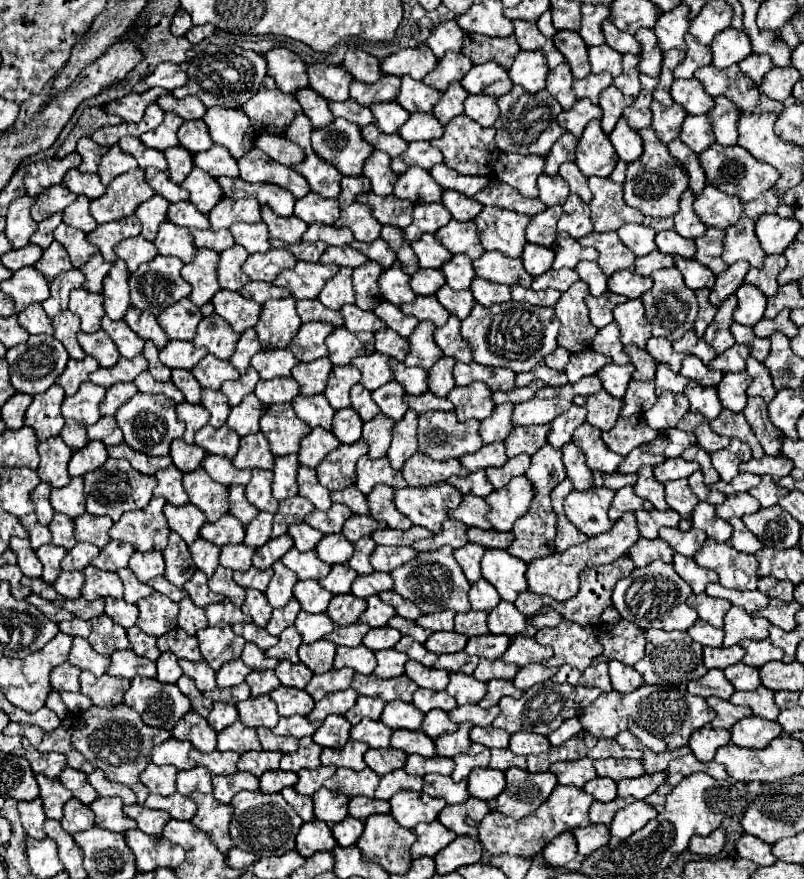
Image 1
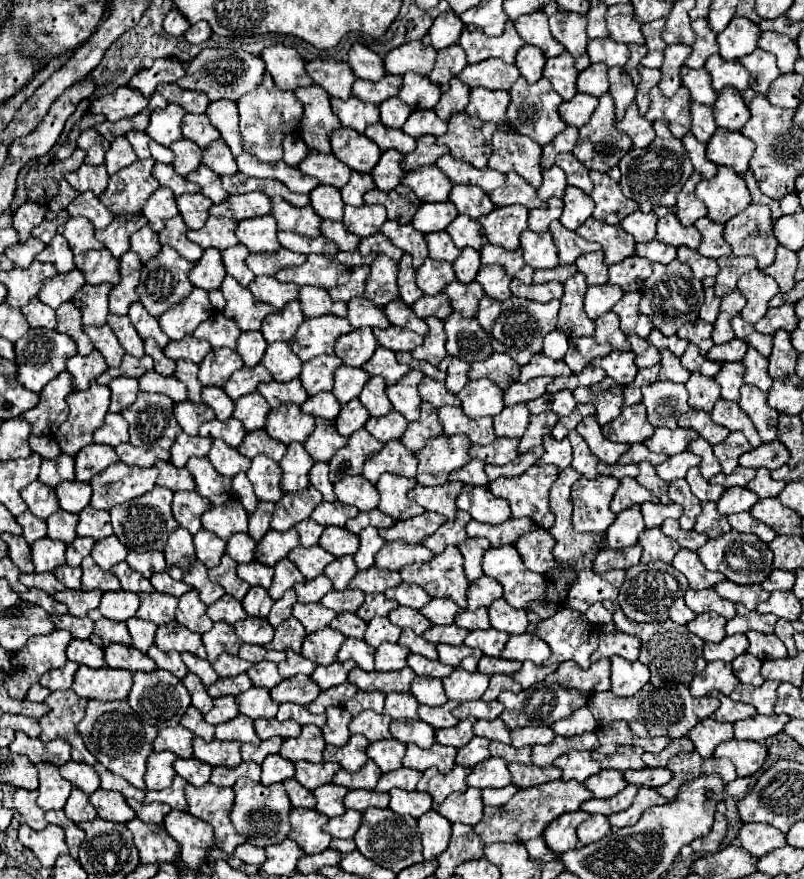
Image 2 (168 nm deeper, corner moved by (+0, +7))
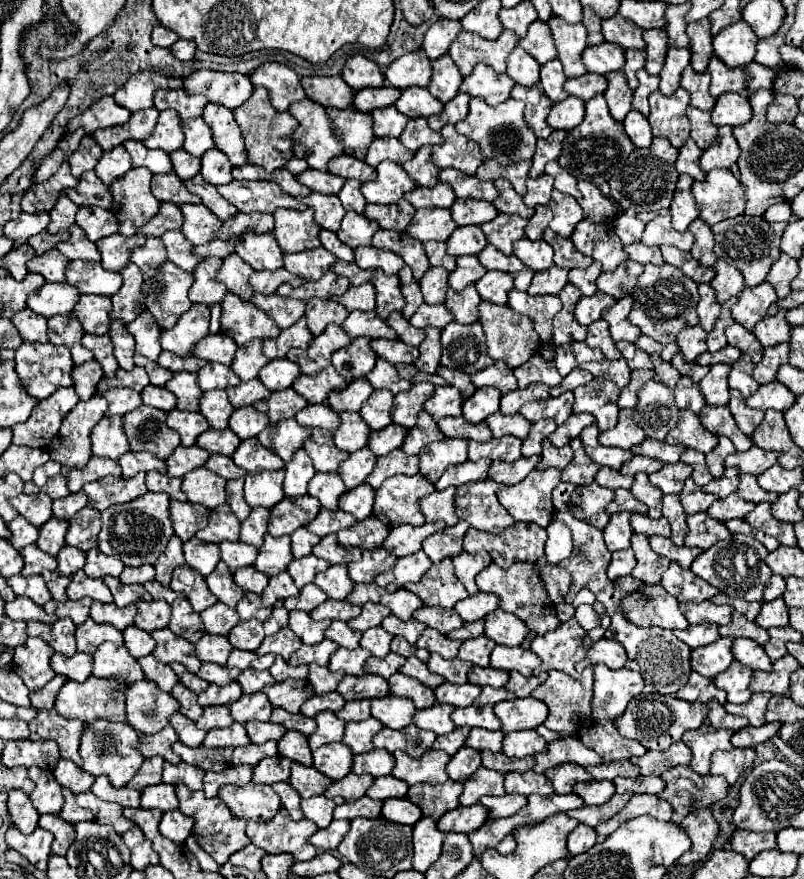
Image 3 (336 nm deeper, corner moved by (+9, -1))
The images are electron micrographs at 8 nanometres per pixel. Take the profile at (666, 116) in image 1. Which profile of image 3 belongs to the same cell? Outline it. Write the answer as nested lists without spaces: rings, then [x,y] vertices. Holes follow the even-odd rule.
[[[678,89],[674,95],[666,97],[660,91],[650,95],[650,115],[648,123],[654,137],[664,137],[672,147],[680,147],[690,137],[690,123],[686,117],[686,107],[690,105],[690,95],[686,89]]]

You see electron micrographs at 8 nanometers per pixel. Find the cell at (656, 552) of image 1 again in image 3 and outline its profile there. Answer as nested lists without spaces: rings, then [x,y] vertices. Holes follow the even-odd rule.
[[[634,535],[632,537],[632,549],[634,549],[636,559],[638,559],[638,565],[634,567],[632,577],[640,579],[642,583],[648,583],[648,585],[660,583],[660,577],[668,569],[670,561],[652,551],[646,535]]]

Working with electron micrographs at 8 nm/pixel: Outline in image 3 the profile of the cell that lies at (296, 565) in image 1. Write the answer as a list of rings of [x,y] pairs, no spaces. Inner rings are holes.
[[[306,555],[306,557],[302,557],[302,559],[294,559],[294,561],[288,565],[288,573],[292,575],[296,587],[302,589],[304,585],[308,585],[308,583],[314,581],[316,573],[320,573],[320,571],[324,571],[324,569],[328,569],[328,567],[330,567],[330,565],[328,565],[326,561],[314,557],[314,555]]]

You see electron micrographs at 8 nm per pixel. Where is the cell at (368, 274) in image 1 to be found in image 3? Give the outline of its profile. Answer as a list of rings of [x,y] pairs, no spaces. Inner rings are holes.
[[[376,269],[372,275],[372,285],[376,287],[376,315],[388,319],[392,311],[400,311],[404,307],[404,297],[400,293],[398,275],[386,275],[382,269]]]

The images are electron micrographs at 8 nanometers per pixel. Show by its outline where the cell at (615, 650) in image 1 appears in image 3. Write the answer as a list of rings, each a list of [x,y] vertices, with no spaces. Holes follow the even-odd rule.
[[[600,639],[596,643],[592,643],[588,655],[576,663],[576,671],[580,673],[582,669],[586,669],[588,665],[596,665],[596,663],[604,663],[610,669],[620,669],[626,663],[626,653],[624,647],[612,639]]]

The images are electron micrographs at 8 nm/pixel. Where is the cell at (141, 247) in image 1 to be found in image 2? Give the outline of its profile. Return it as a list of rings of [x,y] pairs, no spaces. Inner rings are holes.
[[[145,225],[143,229],[139,229],[137,233],[133,233],[133,237],[131,237],[131,249],[135,251],[135,253],[139,253],[139,257],[141,257],[141,261],[143,263],[147,263],[147,261],[151,261],[153,257],[157,257],[159,255],[159,251],[161,251],[161,243],[159,243],[159,235],[149,227],[149,225]]]

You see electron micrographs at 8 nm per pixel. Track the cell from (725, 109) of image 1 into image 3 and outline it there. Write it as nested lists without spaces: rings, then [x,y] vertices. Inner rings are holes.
[[[722,93],[712,109],[712,123],[716,127],[738,127],[752,119],[752,109],[744,93]]]

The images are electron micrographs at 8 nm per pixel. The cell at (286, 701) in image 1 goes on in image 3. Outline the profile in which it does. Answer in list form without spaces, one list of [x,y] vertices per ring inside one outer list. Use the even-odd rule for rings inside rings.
[[[290,679],[290,681],[270,685],[268,689],[264,689],[264,693],[268,695],[274,707],[282,707],[290,713],[300,713],[302,703],[314,695],[314,689],[306,679],[300,679],[300,681]]]

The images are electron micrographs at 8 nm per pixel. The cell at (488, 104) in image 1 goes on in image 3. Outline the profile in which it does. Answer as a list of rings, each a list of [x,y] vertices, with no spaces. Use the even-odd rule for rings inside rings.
[[[470,99],[468,117],[456,123],[456,131],[480,143],[484,157],[498,159],[502,165],[518,163],[518,161],[530,159],[536,147],[536,137],[526,125],[522,111],[524,111],[524,101],[516,101],[516,99],[508,99],[496,107],[486,105],[482,99]]]

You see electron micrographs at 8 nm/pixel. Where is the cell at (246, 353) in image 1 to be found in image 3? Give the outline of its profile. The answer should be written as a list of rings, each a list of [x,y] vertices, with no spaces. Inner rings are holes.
[[[250,341],[248,345],[238,347],[236,357],[232,361],[232,371],[242,379],[242,381],[250,381],[250,379],[258,379],[258,371],[268,363],[270,359],[262,353],[260,341]]]

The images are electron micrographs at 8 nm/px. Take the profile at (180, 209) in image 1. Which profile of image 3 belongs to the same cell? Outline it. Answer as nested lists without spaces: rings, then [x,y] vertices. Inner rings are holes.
[[[202,203],[180,205],[180,211],[184,215],[184,223],[182,223],[180,231],[192,245],[208,243],[214,237],[214,231],[218,231],[222,225],[222,221],[216,219],[214,213],[208,207],[204,207]]]

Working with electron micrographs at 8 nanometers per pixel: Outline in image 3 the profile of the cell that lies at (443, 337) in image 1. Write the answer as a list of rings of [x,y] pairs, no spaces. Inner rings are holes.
[[[452,321],[442,329],[440,341],[442,341],[442,357],[440,357],[442,367],[464,369],[464,373],[472,375],[494,363],[486,351],[486,339],[478,323],[460,325]]]

